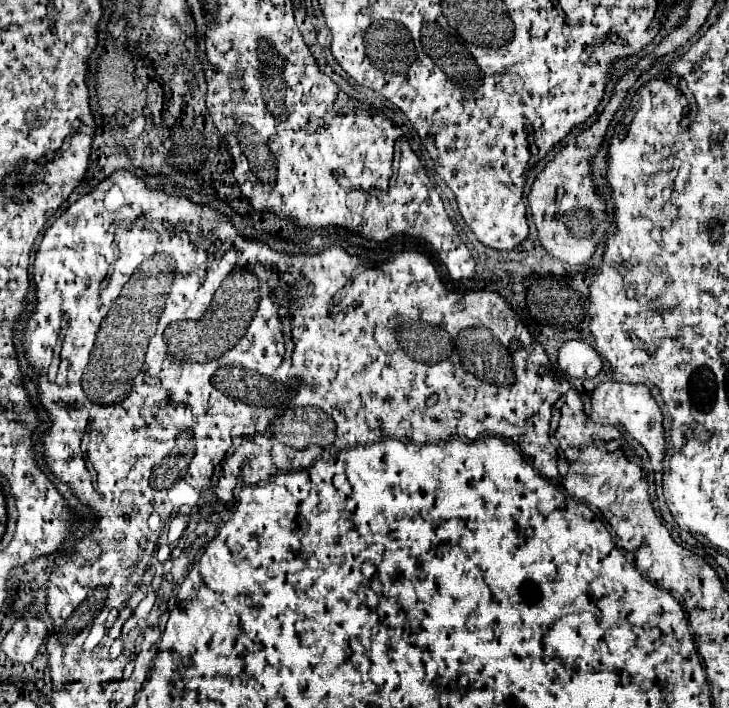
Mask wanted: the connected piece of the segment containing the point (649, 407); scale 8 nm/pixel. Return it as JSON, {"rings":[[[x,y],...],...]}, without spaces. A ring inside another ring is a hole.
{"rings":[[[615,381],[601,383],[601,385],[591,393],[591,407],[593,407],[595,420],[598,420],[597,427],[599,427],[599,425],[613,425],[613,427],[615,427],[614,425],[621,425],[621,427],[625,427],[625,429],[647,449],[650,462],[655,468],[655,485],[659,511],[663,520],[671,524],[672,527],[678,531],[679,527],[665,503],[662,489],[662,461],[663,457],[665,457],[665,450],[667,449],[665,429],[663,429],[663,415],[661,415],[661,409],[659,409],[659,405],[655,403],[651,391],[649,391],[649,387],[645,387],[645,385],[615,383]],[[604,419],[607,423],[603,422]]]}

